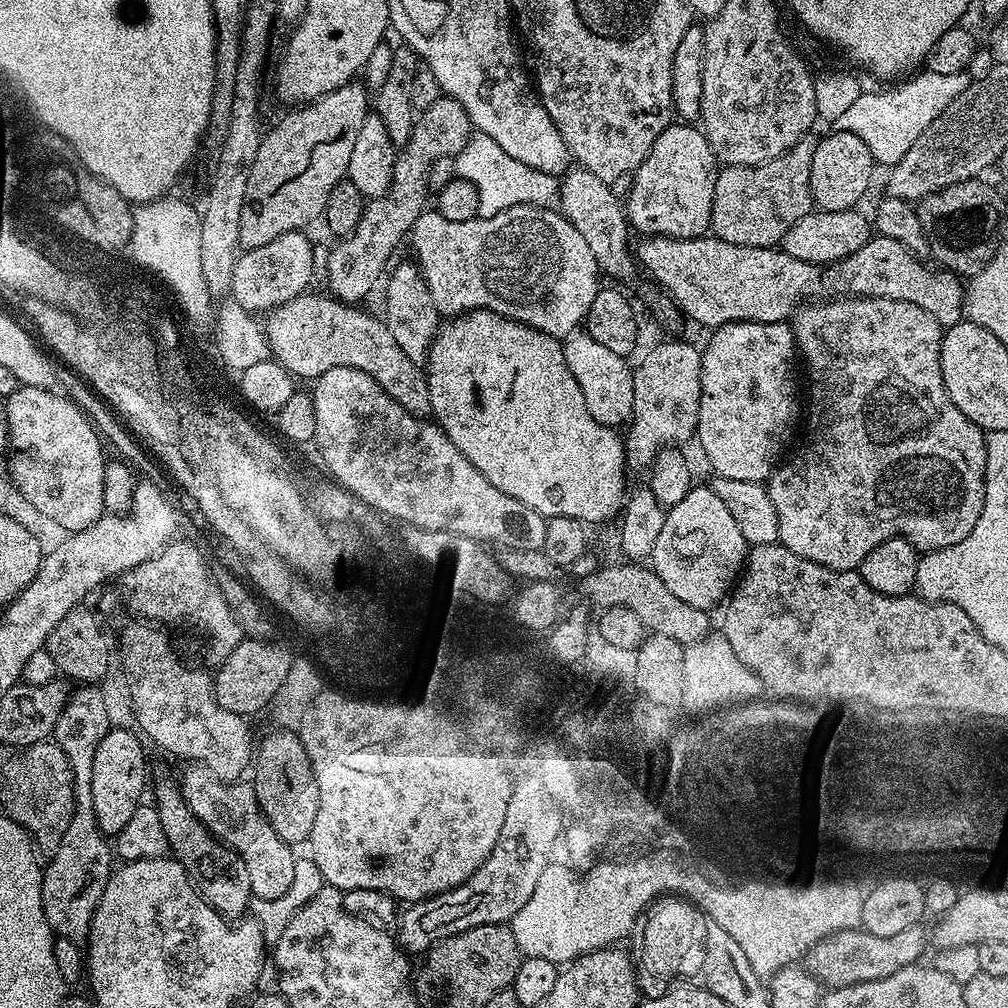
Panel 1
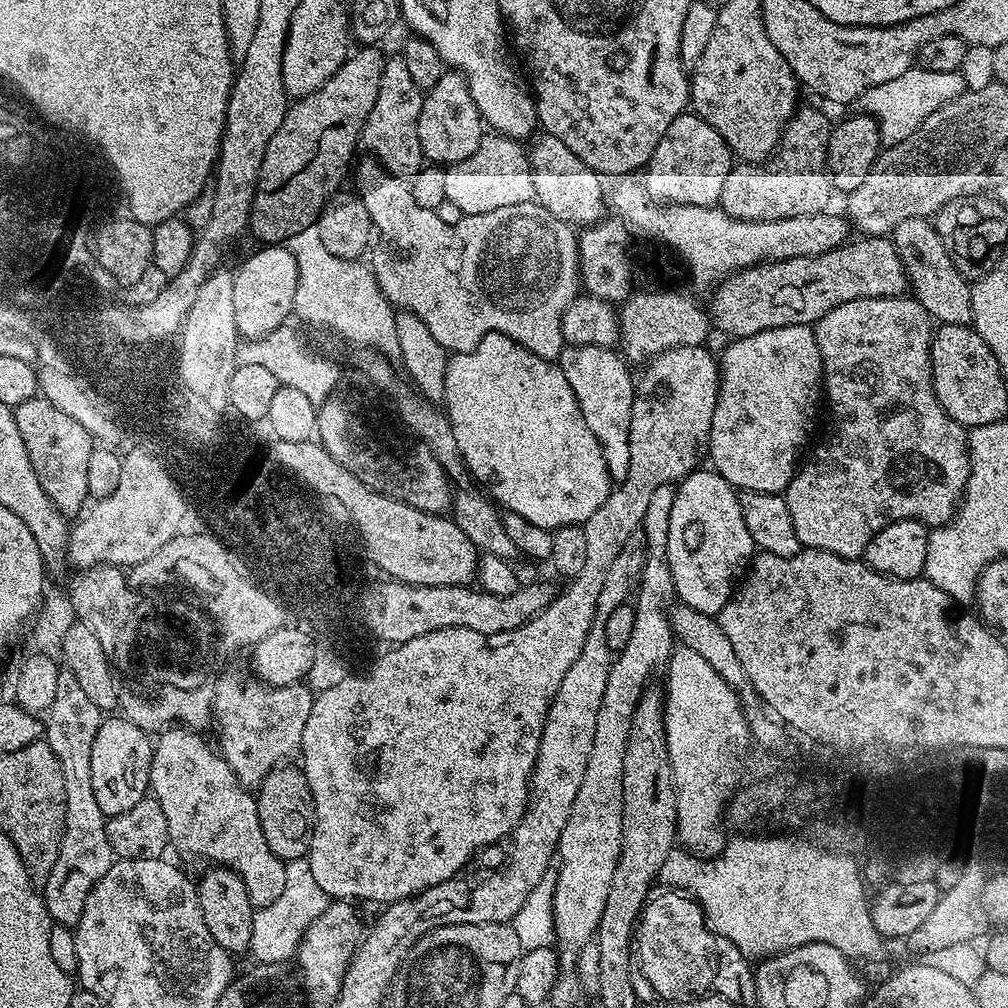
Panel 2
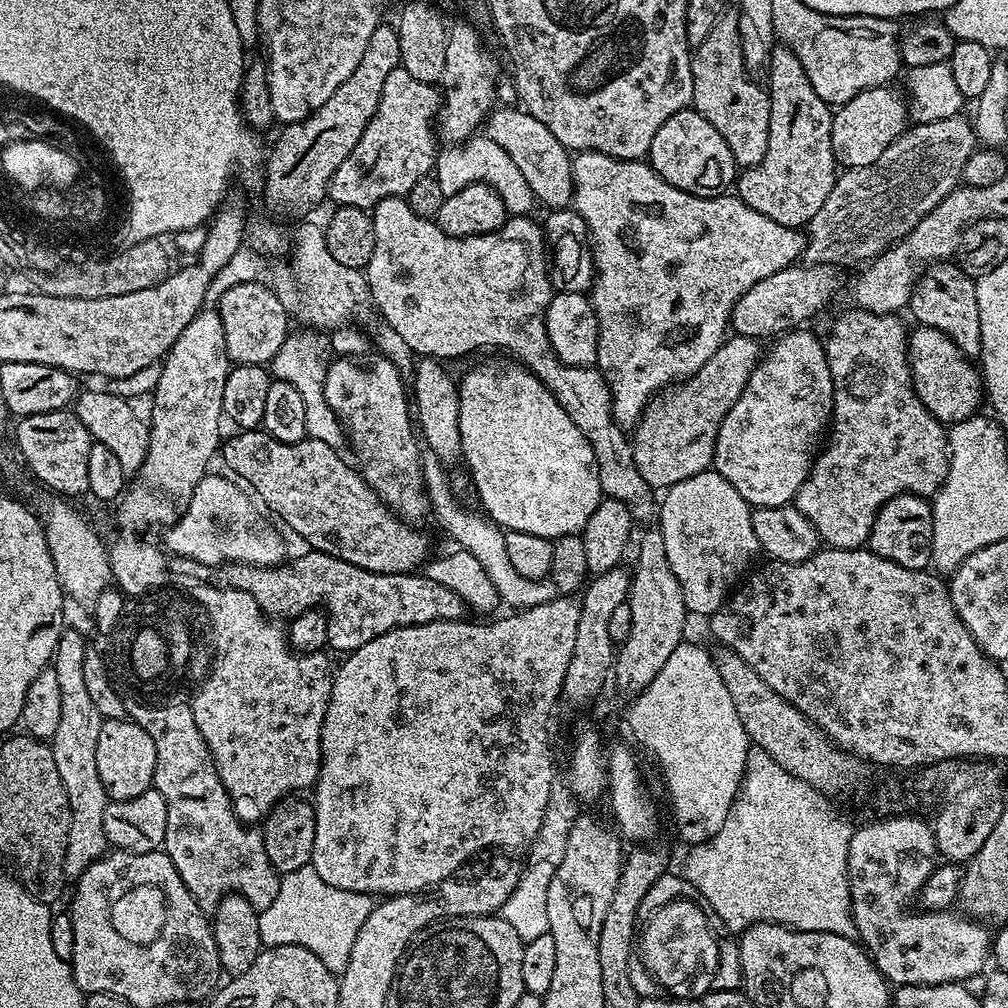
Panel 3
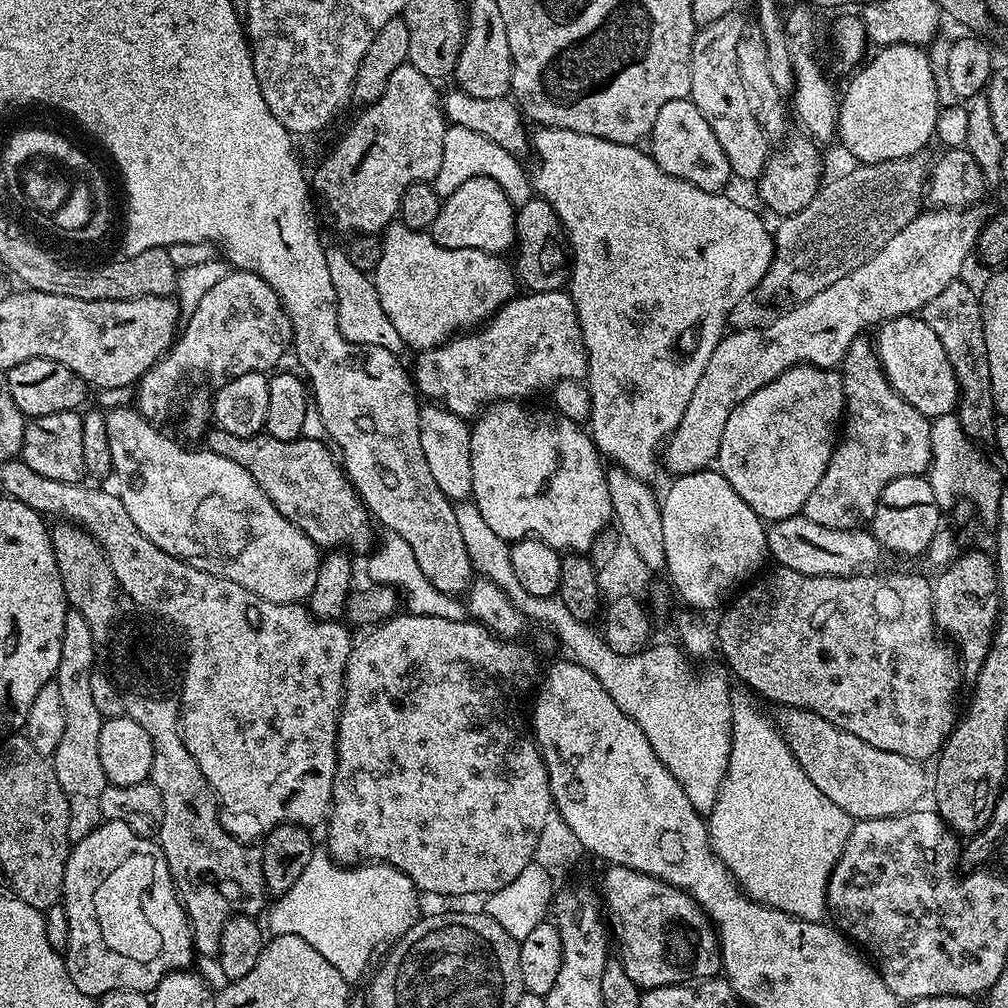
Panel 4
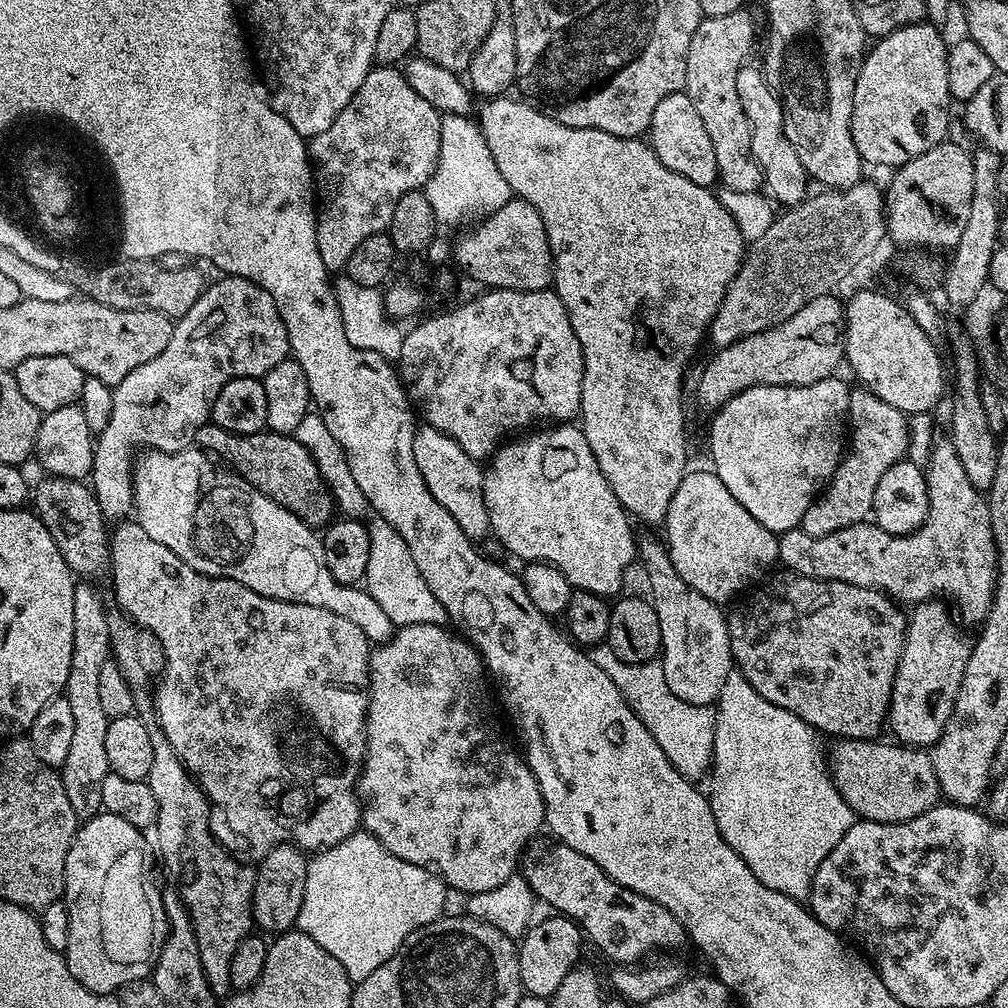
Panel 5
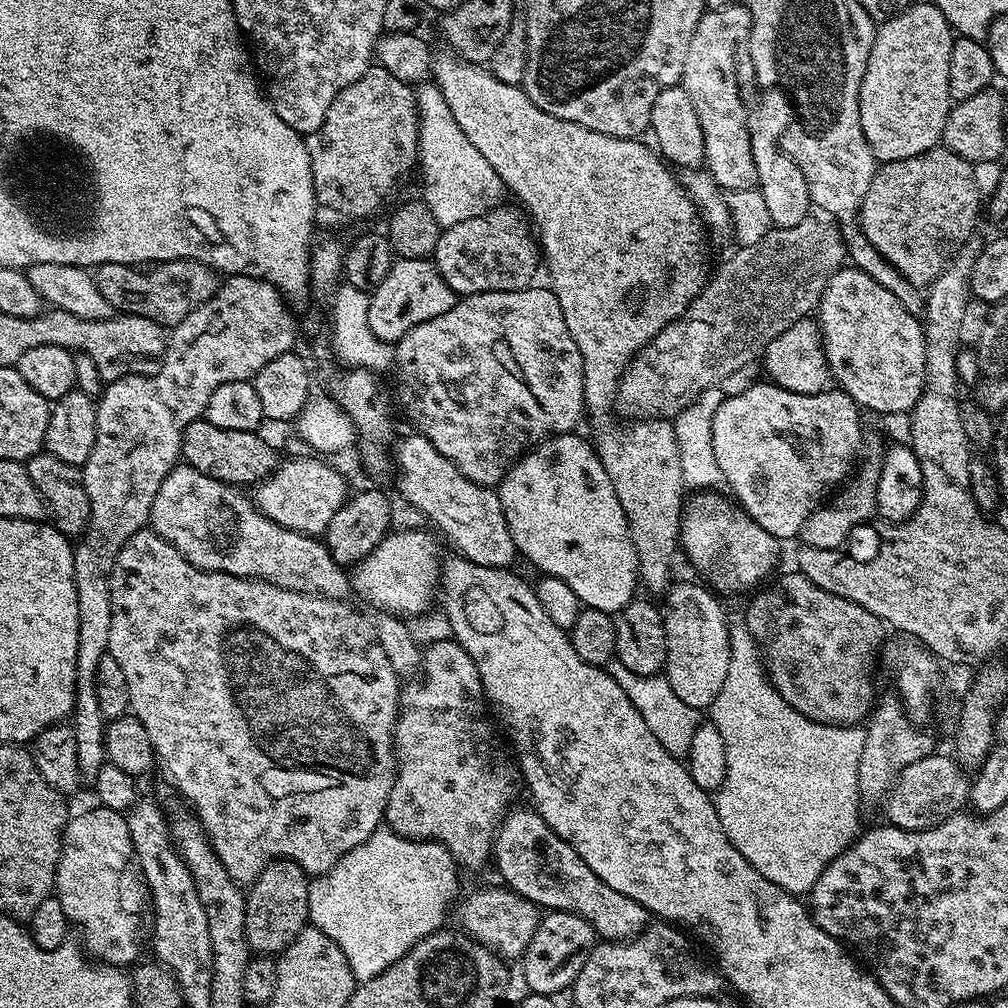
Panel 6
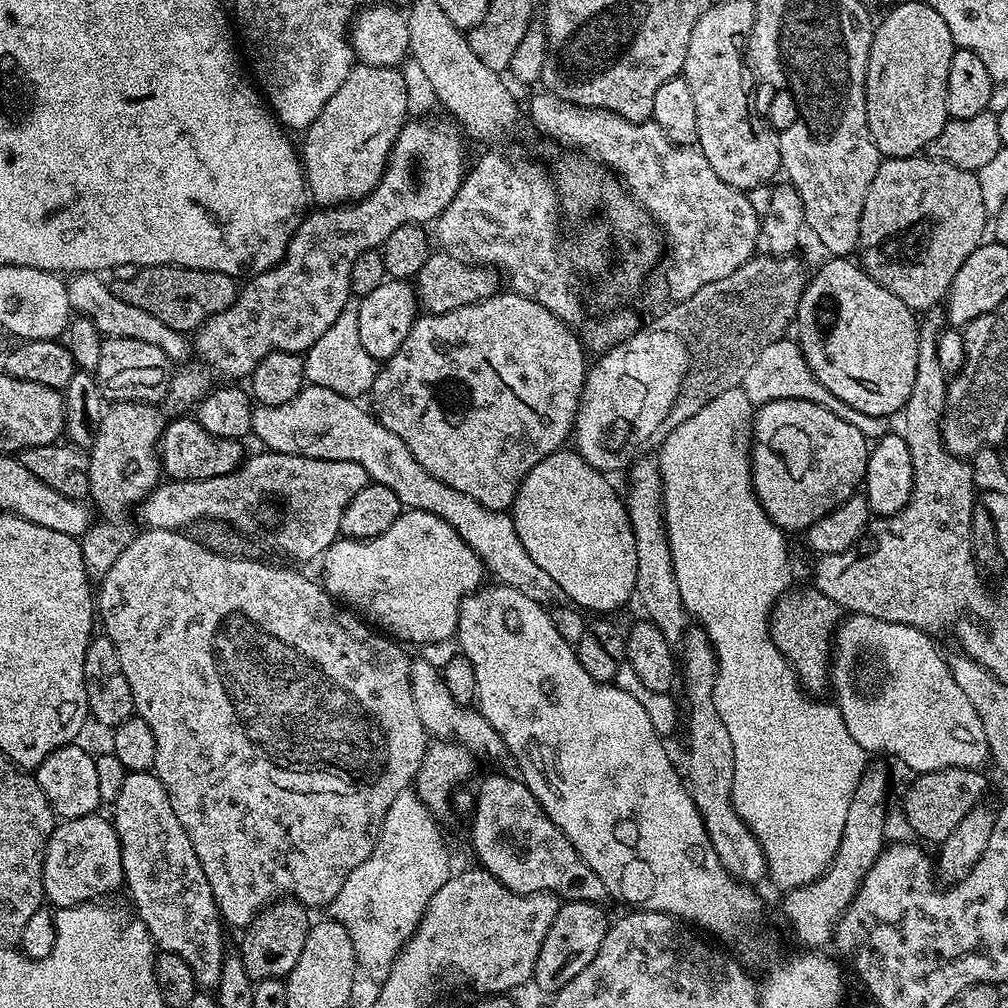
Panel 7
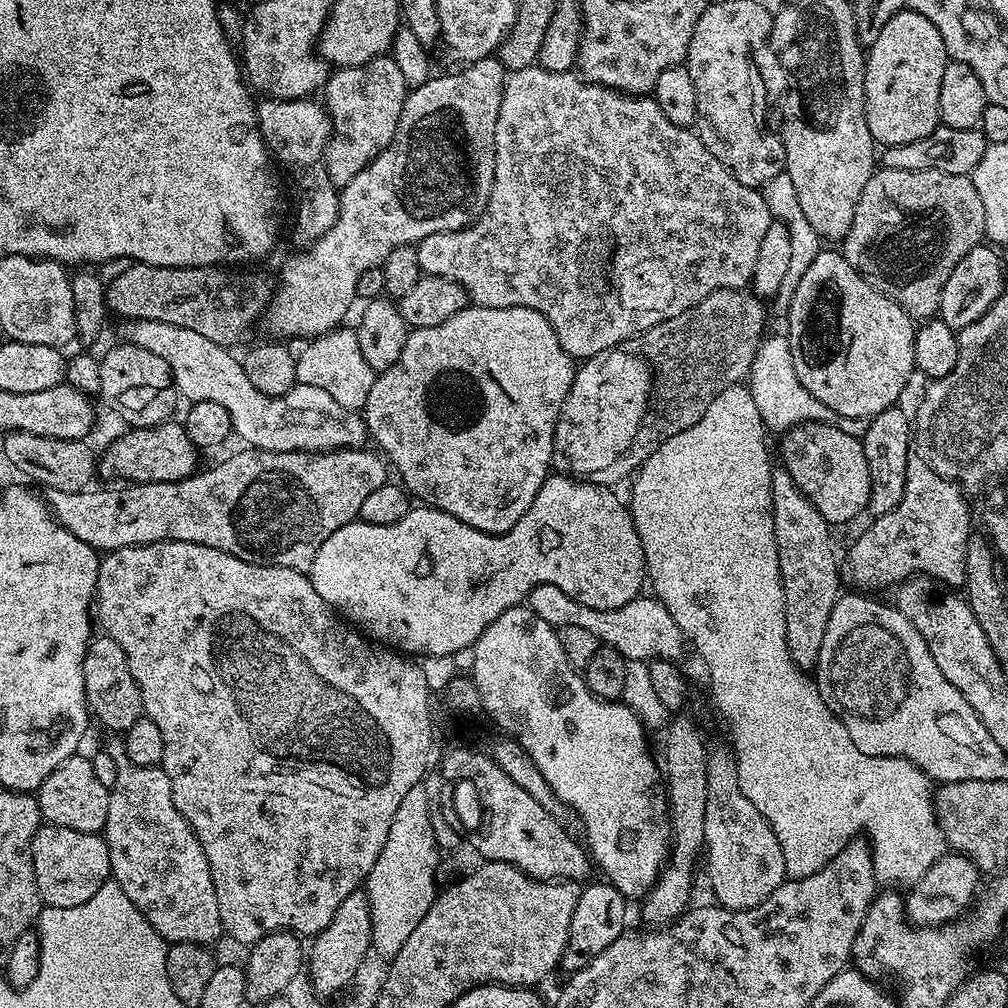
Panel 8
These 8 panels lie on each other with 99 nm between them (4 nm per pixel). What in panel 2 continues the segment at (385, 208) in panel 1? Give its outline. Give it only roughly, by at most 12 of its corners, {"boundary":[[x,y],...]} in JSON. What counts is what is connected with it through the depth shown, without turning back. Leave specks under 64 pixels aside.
{"boundary":[[463,74],[424,92],[418,142],[451,166],[480,149],[485,122]]}

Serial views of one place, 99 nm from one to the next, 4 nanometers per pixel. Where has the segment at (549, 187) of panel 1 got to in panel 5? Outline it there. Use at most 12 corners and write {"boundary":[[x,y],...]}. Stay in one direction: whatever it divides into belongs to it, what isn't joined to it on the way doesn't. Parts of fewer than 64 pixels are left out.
{"boundary":[[441,115],[423,191],[440,226],[514,196],[479,123]]}

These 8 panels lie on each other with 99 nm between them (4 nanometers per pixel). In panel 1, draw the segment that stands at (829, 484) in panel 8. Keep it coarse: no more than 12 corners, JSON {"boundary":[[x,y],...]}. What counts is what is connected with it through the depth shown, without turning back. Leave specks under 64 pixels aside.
{"boundary":[[730,322],[700,353],[694,433],[764,482],[796,428],[791,323]]}

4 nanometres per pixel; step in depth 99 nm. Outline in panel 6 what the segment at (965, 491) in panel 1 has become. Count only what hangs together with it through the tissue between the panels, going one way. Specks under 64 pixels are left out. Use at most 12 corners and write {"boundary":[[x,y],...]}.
{"boundary":[[880,461],[861,463],[802,522],[798,540],[843,549],[877,515]]}

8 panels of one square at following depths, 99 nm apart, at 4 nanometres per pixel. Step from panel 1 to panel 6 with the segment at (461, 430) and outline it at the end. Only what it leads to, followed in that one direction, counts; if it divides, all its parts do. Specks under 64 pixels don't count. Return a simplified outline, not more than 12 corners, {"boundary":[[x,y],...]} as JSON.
{"boundary":[[549,436],[498,485],[516,551],[583,607],[637,595],[610,474]]}

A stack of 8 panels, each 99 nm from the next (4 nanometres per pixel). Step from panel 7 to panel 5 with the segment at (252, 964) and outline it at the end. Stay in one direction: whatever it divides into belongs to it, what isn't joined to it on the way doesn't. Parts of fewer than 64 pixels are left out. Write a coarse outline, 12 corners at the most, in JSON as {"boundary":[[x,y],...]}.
{"boundary":[[275,844],[255,865],[261,933],[296,928],[309,857]]}

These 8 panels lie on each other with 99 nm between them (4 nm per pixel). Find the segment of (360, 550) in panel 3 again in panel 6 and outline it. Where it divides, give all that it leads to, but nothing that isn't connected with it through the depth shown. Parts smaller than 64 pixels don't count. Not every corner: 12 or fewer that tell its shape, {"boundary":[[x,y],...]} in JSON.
{"boundary":[[203,418],[182,434],[187,467],[252,486],[279,456],[256,432],[222,430]]}

